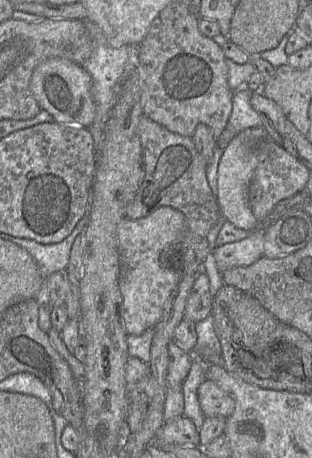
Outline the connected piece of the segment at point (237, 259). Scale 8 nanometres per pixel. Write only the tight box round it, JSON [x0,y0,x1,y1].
[213,228,264,272]

